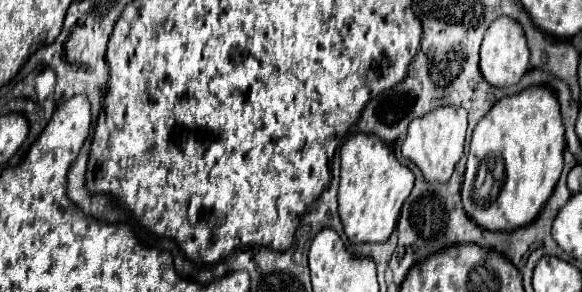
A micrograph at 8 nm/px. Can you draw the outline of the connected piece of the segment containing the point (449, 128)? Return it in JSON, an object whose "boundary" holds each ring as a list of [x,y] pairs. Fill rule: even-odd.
{"boundary":[[[458,106],[436,108],[428,114],[416,118],[408,126],[408,136],[402,144],[402,156],[406,160],[412,160],[422,170],[426,180],[446,182],[452,176],[454,166],[462,156],[466,128],[468,128],[468,120],[466,120],[466,110],[464,108],[458,108]]]}

